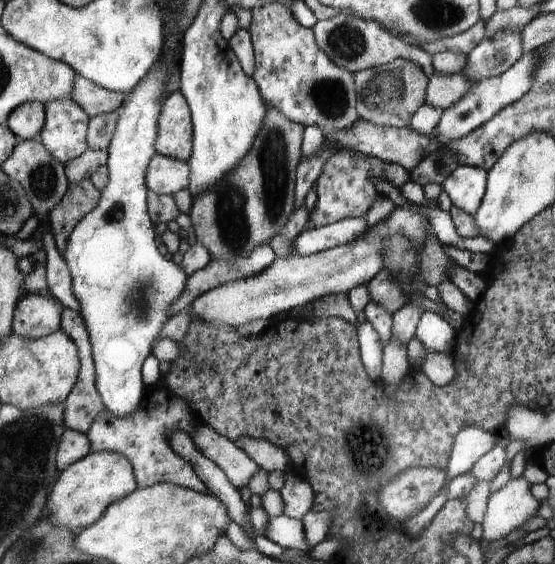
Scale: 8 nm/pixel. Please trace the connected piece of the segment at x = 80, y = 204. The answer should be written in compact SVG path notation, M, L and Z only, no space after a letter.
M89 177L77 179L76 183L70 185L69 193L51 214L49 225L59 254L65 251L66 239L70 238L74 228L98 207L100 198L102 193L94 187Z

